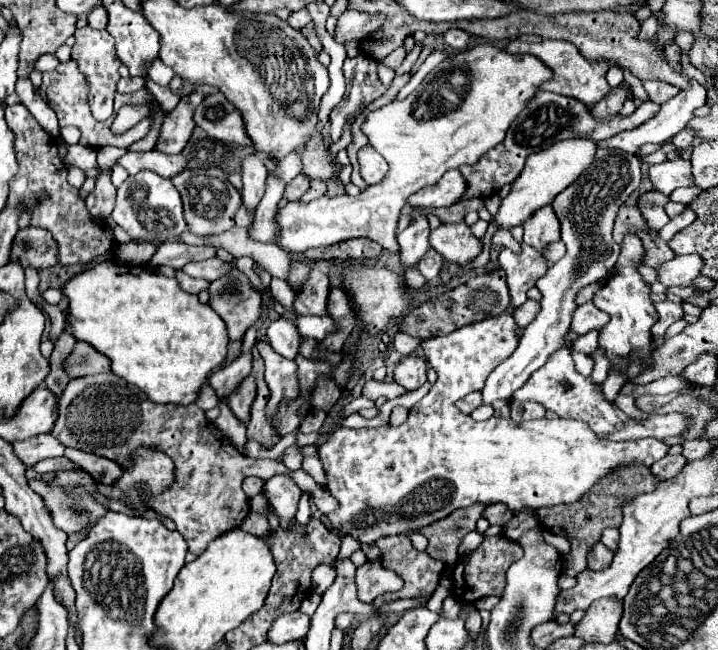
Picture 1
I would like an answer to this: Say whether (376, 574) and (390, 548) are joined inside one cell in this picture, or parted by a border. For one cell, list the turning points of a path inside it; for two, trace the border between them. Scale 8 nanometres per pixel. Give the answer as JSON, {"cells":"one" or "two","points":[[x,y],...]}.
{"cells":"two","points":[[372,604],[375,599],[378,599],[386,592],[400,591],[404,585],[401,576],[397,575],[395,571],[387,569],[380,559]]}

